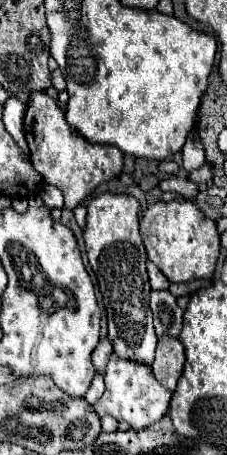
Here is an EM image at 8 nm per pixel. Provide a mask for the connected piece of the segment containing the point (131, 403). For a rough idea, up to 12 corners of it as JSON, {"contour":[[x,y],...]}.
{"contour":[[112,354],[98,416],[134,430],[166,414],[172,392],[144,364]]}

